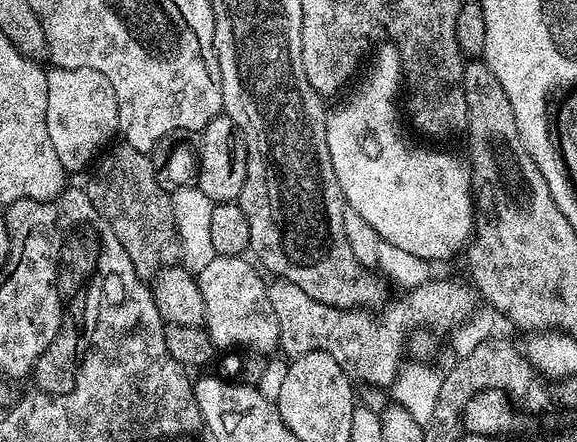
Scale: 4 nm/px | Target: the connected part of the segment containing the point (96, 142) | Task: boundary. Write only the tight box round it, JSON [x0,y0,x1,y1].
[46,66,120,173]

